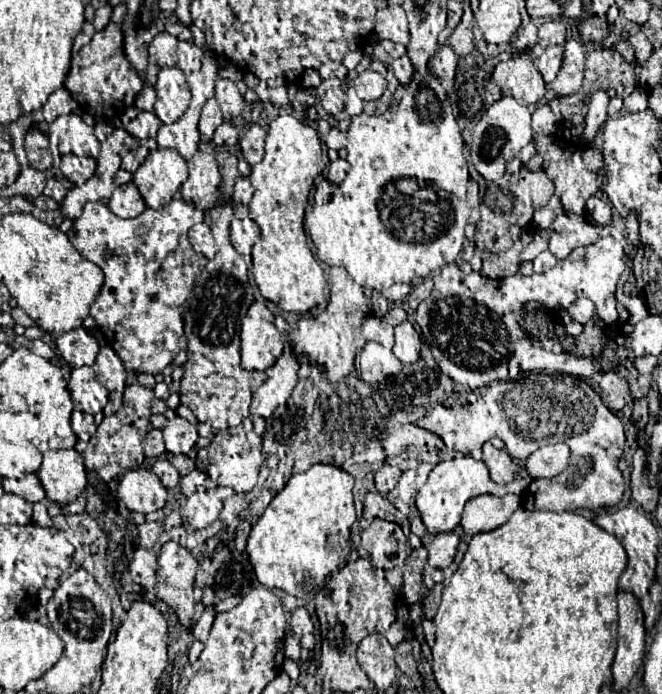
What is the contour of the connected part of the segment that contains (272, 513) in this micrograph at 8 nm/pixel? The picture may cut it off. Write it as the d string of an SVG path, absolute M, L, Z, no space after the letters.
M315 464L307 472L289 478L287 486L271 500L265 514L251 528L251 534L247 538L249 560L253 564L257 580L265 588L269 590L277 588L283 590L285 594L301 598L311 590L315 590L325 580L327 574L343 566L345 558L349 556L349 526L355 522L351 488L353 478L345 470L329 464Z

